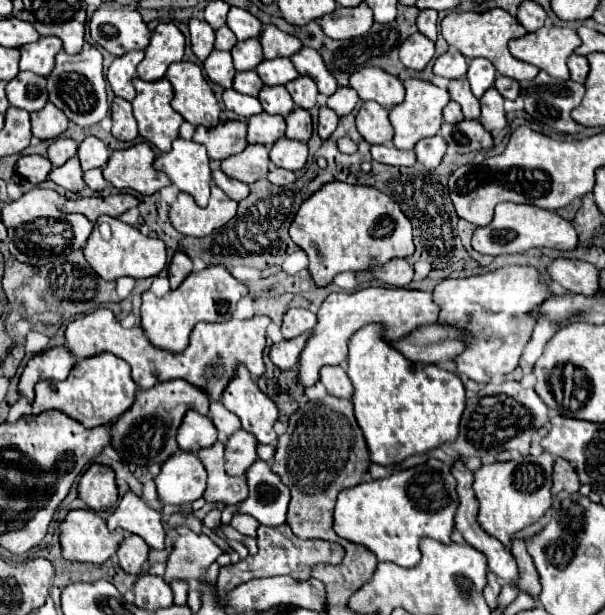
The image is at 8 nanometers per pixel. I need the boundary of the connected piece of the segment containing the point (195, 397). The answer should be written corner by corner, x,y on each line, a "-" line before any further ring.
167,380
159,386
143,390
135,404
117,418
115,434
113,434
113,448
121,454
125,462
135,462
139,466
149,464
163,464
171,454
179,450
175,434
187,410
199,410
201,414
209,412
211,398
201,388
189,384
187,380

